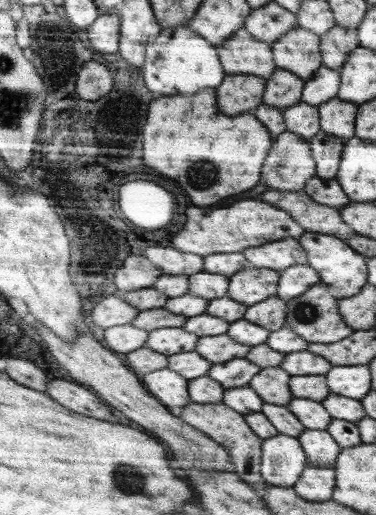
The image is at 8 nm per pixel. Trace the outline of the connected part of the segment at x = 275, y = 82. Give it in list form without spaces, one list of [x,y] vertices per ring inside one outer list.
[[[278,69],[266,80],[262,104],[278,107],[284,110],[303,101],[302,91],[305,89],[305,80],[294,75],[292,71]]]

